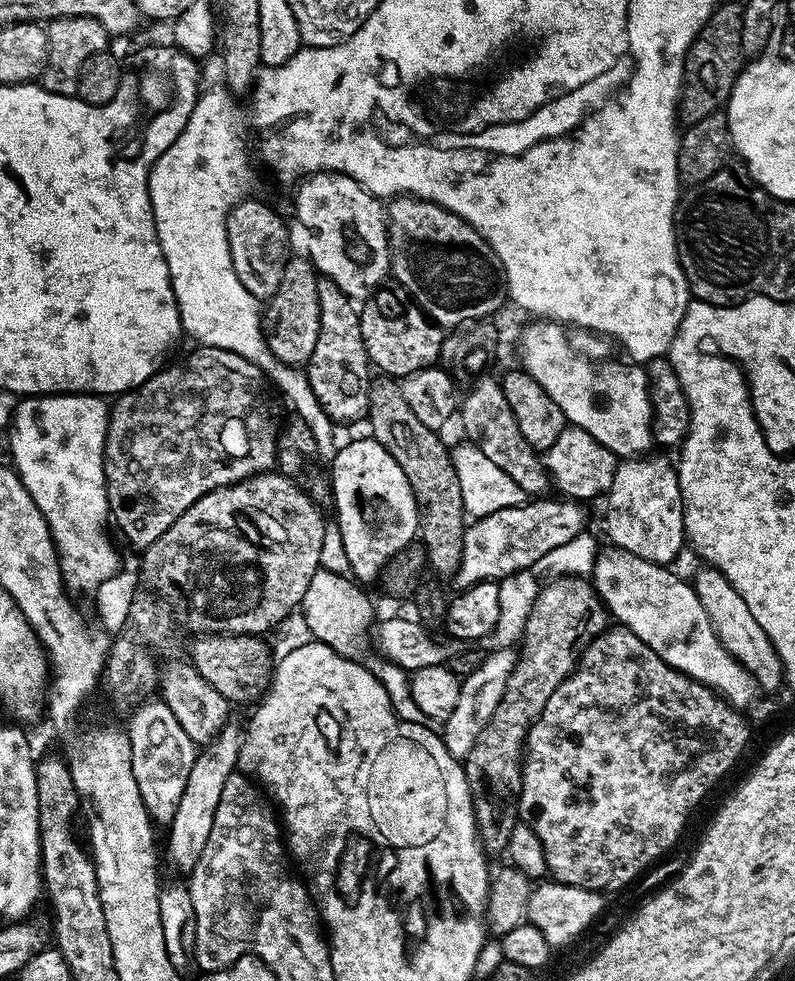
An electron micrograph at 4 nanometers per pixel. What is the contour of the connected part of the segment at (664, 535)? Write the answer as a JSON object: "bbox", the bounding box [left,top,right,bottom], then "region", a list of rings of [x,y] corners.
{"bbox":[606,455,686,566],"region":[[[656,455],[633,456],[617,463],[614,482],[606,493],[608,536],[615,547],[668,566],[686,544],[684,507],[676,464]]]}

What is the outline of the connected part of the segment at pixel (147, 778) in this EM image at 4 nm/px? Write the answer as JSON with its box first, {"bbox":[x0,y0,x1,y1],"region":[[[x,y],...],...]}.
{"bbox":[126,698,198,825],"region":[[[150,698],[142,703],[131,716],[126,731],[131,742],[131,769],[148,815],[157,824],[171,825],[185,793],[190,770],[198,755],[198,746],[182,729],[170,708],[163,700]]]}

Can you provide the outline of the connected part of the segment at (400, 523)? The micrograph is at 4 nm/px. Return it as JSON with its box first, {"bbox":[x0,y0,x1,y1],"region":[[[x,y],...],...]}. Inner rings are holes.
{"bbox":[330,438,417,561],"region":[[[371,438],[350,441],[333,458],[330,472],[334,477],[335,506],[349,508],[352,512],[359,508],[372,512],[372,536],[376,539],[377,561],[388,560],[417,535],[416,499],[410,482],[402,466],[394,462],[392,455],[378,441]]]}

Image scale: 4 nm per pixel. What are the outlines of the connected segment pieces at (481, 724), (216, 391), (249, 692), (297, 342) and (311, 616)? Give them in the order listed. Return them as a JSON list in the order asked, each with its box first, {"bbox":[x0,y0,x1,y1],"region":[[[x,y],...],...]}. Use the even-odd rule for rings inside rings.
[{"bbox":[442,648,518,762],"region":[[[500,648],[492,652],[472,673],[463,677],[460,685],[458,706],[454,708],[454,714],[443,721],[442,735],[446,750],[455,760],[463,762],[470,752],[474,750],[474,744],[478,742],[478,734],[494,718],[494,710],[498,710],[498,702],[502,702],[502,694],[508,688],[508,679],[518,663],[517,653],[512,653],[508,648]]]},{"bbox":[104,346,278,550],"region":[[[203,346],[195,349],[185,358],[184,364],[172,364],[161,367],[146,382],[142,382],[130,392],[119,393],[115,397],[108,414],[108,437],[104,443],[104,483],[108,485],[108,506],[111,519],[124,531],[124,536],[132,544],[137,544],[140,550],[149,548],[150,545],[166,530],[174,526],[174,522],[189,508],[198,498],[202,498],[215,488],[225,488],[228,484],[238,484],[242,480],[249,480],[252,476],[260,476],[263,472],[271,472],[277,467],[276,444],[278,437],[277,427],[267,410],[260,404],[256,405],[256,392],[252,387],[256,379],[261,379],[260,368],[250,363],[246,358],[234,354],[230,350],[221,348],[206,348]]]},{"bbox":[190,634,274,705],"region":[[[200,634],[192,644],[190,663],[222,698],[233,705],[259,701],[270,687],[270,673],[274,660],[268,657],[267,639],[260,636],[230,636],[227,634]]]},{"bbox":[266,255,320,366],"region":[[[293,255],[286,262],[286,270],[282,274],[282,282],[278,286],[276,295],[266,304],[266,328],[270,335],[267,337],[272,352],[283,364],[289,366],[307,365],[308,359],[314,354],[314,346],[318,343],[320,333],[320,303],[318,302],[318,275],[315,266],[307,255]]]},{"bbox":[300,567,425,721],"region":[[[317,567],[300,607],[300,614],[303,614],[304,622],[310,632],[308,634],[321,644],[330,646],[347,660],[363,664],[374,673],[390,694],[392,708],[401,720],[423,721],[425,716],[414,702],[409,673],[384,656],[376,654],[372,646],[372,649],[370,648],[368,642],[370,640],[371,644],[371,630],[375,623],[374,604],[371,598],[351,580],[351,577]]]}]

